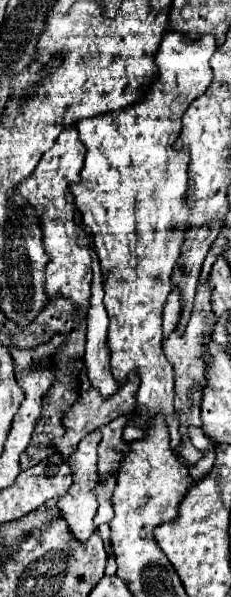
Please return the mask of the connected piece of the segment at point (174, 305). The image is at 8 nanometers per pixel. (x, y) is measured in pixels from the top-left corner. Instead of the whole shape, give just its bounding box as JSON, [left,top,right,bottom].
[163,287,181,340]

